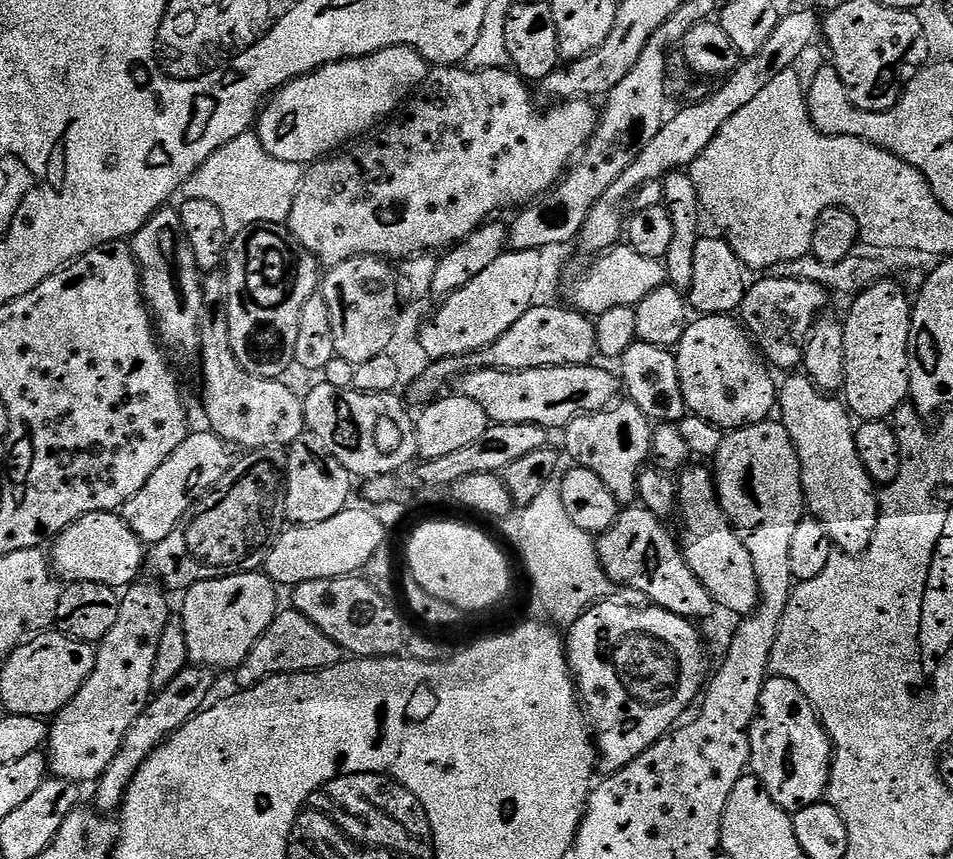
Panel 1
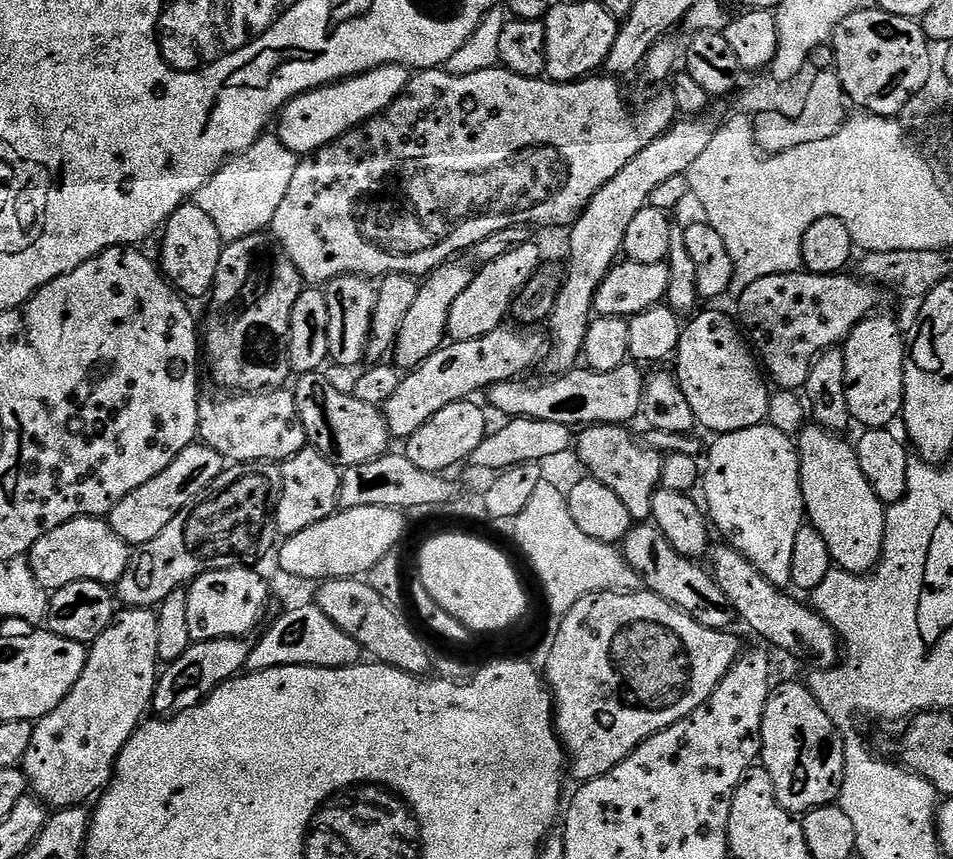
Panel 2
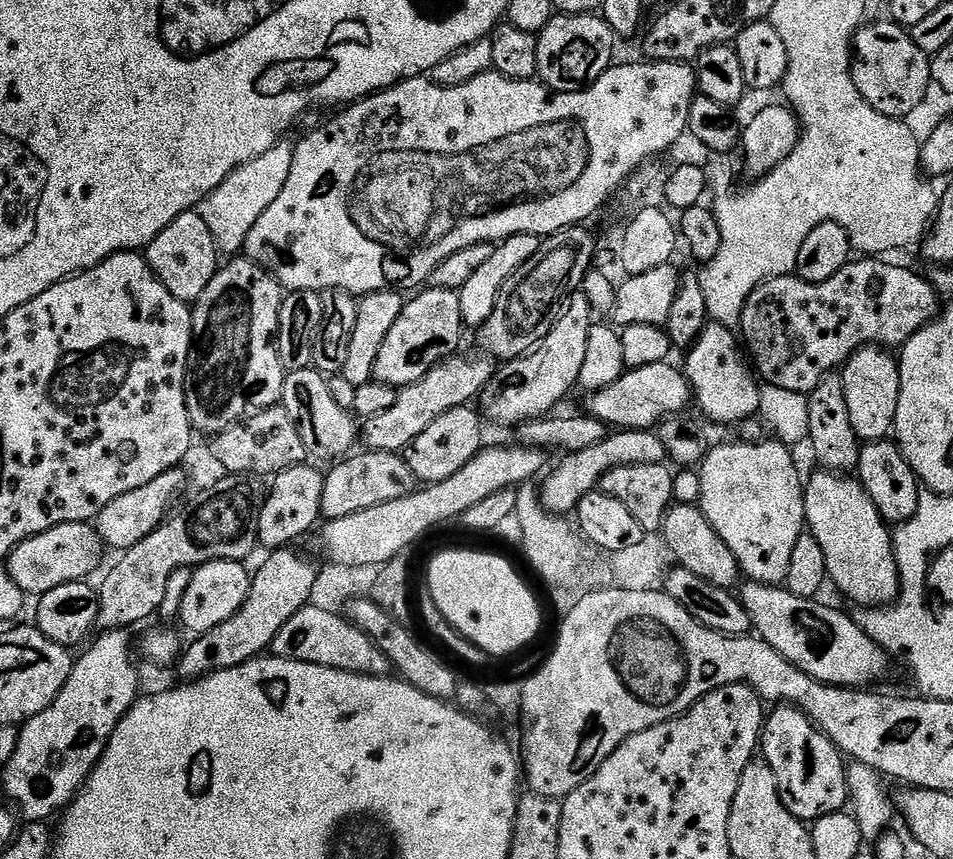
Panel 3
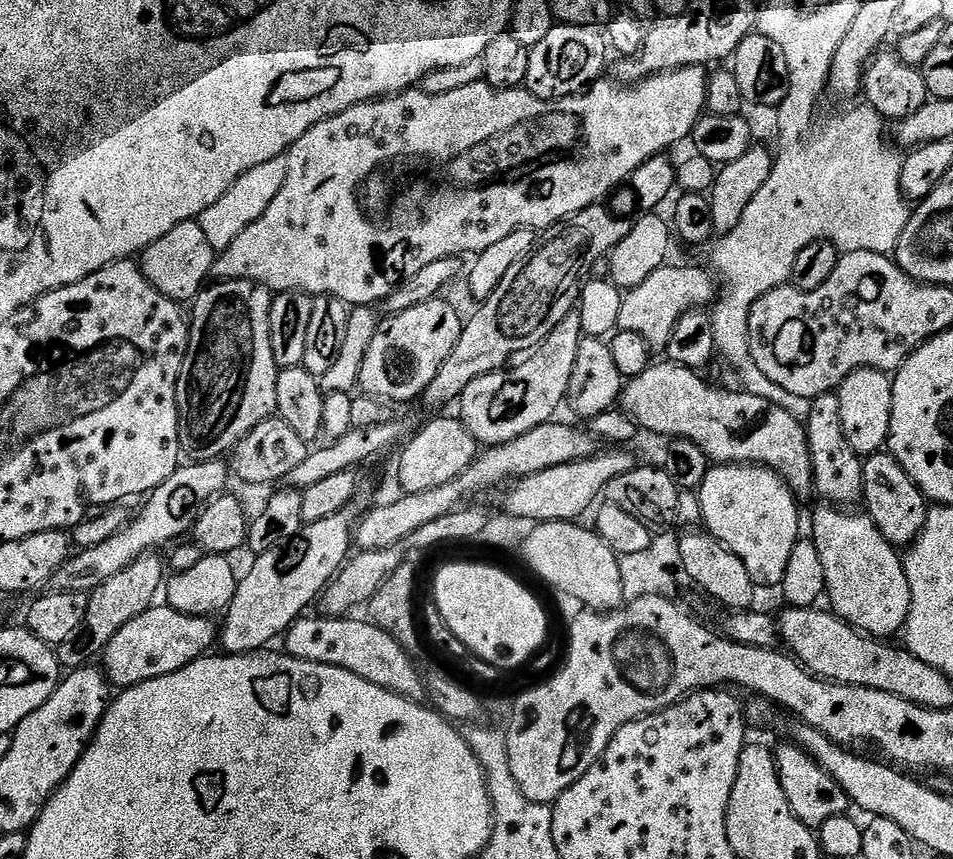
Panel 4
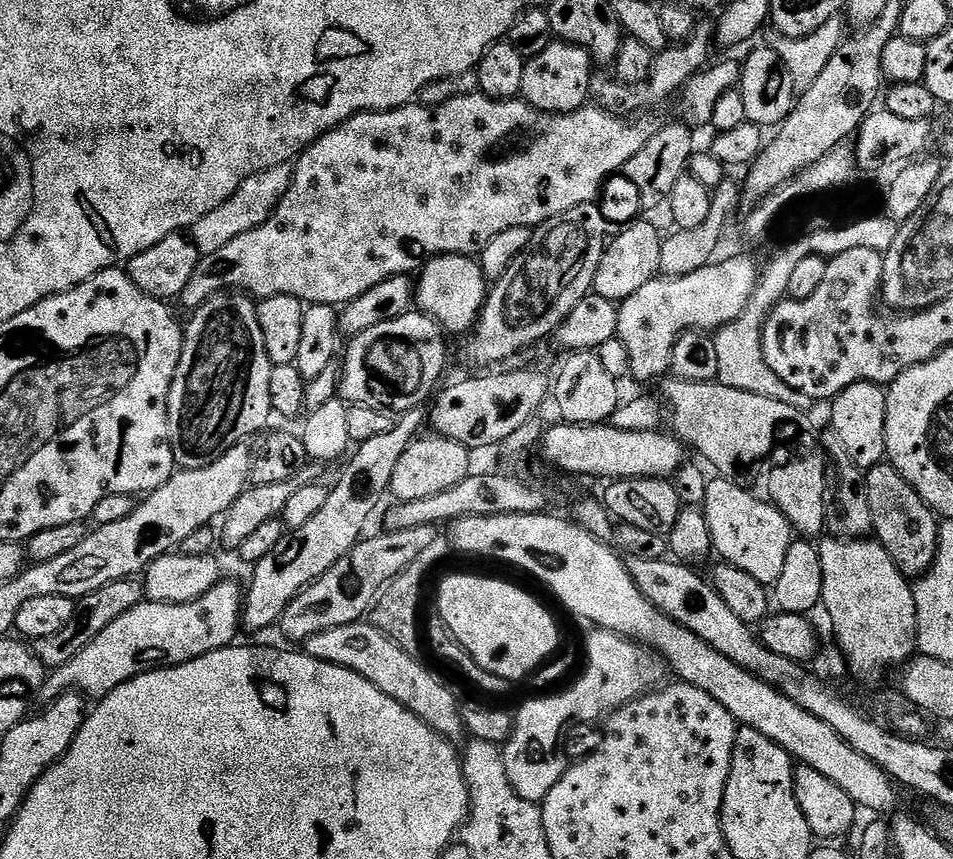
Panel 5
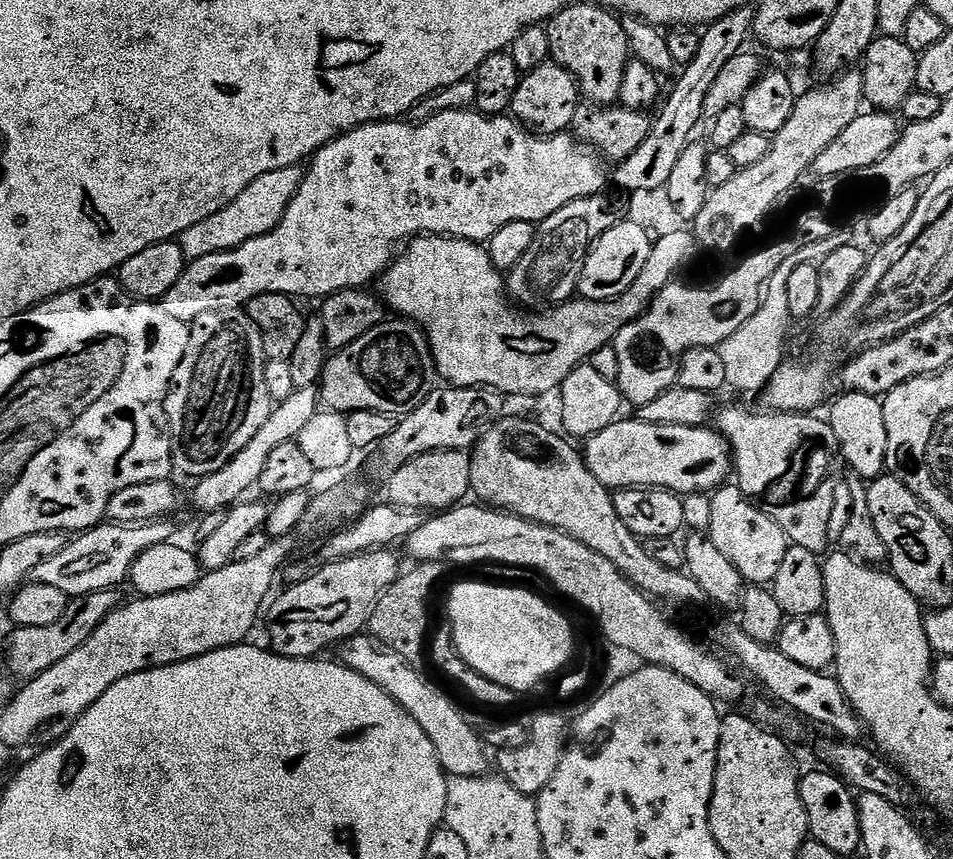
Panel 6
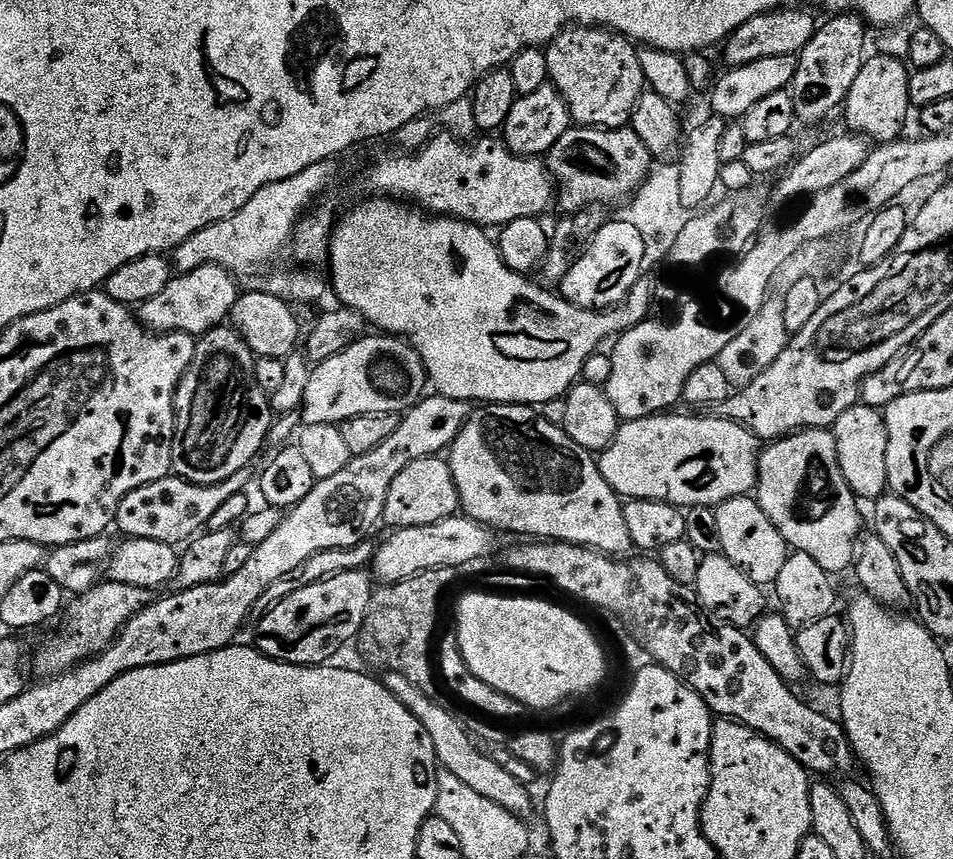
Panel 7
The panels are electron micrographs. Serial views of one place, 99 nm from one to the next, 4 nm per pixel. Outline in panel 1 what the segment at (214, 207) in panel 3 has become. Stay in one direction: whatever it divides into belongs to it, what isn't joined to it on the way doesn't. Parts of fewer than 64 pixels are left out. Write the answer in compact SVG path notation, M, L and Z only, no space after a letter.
M249 130L210 154L210 158L206 158L206 162L202 162L202 166L198 166L196 173L184 183L182 196L184 200L201 200L217 207L229 237L233 237L255 224L284 224L294 206L294 198L298 194L304 174L305 169L301 165L274 158L274 154L270 154L262 146L259 135Z

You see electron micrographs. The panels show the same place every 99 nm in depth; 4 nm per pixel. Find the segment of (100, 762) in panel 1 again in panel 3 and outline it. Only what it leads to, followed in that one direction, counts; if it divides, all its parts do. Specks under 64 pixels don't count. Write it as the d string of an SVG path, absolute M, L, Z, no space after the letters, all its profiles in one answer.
M104 630L99 634L100 637L97 635L83 649L85 652L81 656L75 657L70 678L66 678L66 686L62 686L58 698L54 698L54 702L50 702L50 706L46 706L42 714L24 721L20 728L18 750L14 750L14 758L10 758L10 762L2 769L4 792L17 804L15 807L22 816L24 811L25 821L51 821L50 818L55 812L56 815L63 813L76 799L76 793L83 788L92 768L100 761L105 748L108 747L108 739L114 734L118 722L138 699L141 689L139 690L140 676L136 673L135 662L132 661L134 640L131 640L129 633L124 630Z

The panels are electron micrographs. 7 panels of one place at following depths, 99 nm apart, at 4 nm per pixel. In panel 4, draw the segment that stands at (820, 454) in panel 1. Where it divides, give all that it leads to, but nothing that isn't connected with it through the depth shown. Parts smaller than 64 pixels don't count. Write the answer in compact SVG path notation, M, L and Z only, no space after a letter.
M820 506L812 516L810 539L818 546L822 558L822 570L826 570L826 600L829 600L831 611L851 628L858 628L865 636L892 638L899 633L908 621L912 599L910 582L904 569L901 553L876 529L874 522L863 511L845 510L840 506Z

